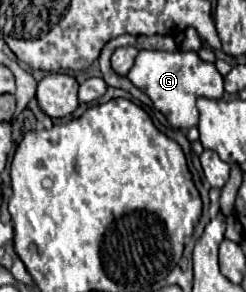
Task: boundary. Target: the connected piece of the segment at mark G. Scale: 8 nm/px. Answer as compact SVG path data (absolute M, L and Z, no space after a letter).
M139 50L133 68L127 78L141 88L153 102L155 110L159 110L167 122L177 130L189 130L197 126L197 98L219 100L223 98L223 76L217 72L215 64L203 62L197 52L165 52L165 50Z

